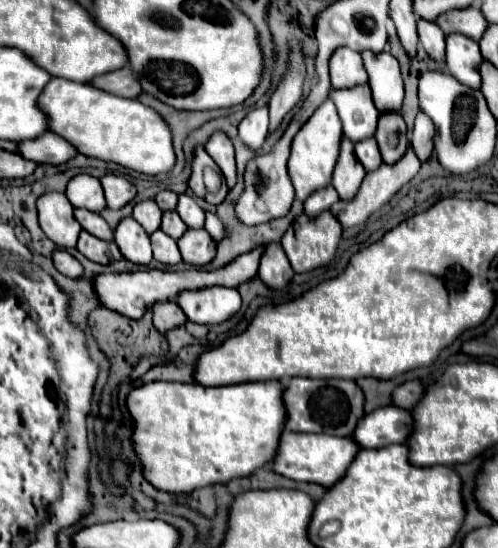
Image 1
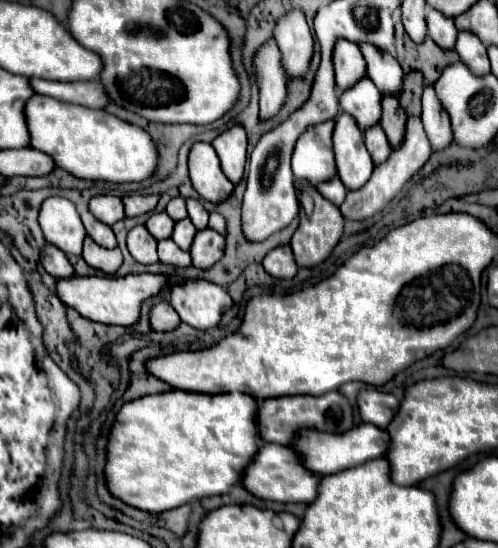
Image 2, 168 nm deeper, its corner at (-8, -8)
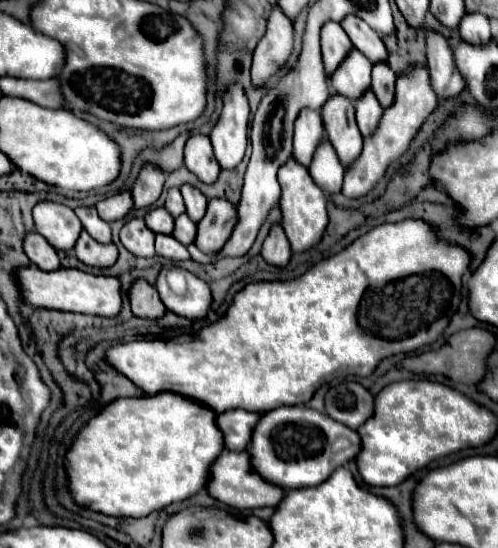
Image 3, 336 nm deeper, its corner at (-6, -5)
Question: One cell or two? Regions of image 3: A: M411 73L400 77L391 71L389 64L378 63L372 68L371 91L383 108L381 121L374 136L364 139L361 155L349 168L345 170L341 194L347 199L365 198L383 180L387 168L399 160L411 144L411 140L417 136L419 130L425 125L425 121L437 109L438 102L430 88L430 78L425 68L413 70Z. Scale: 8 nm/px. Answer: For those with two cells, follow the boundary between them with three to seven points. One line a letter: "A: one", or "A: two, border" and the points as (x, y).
A: two, border (398, 77), (395, 80), (394, 99), (391, 105), (384, 110)

